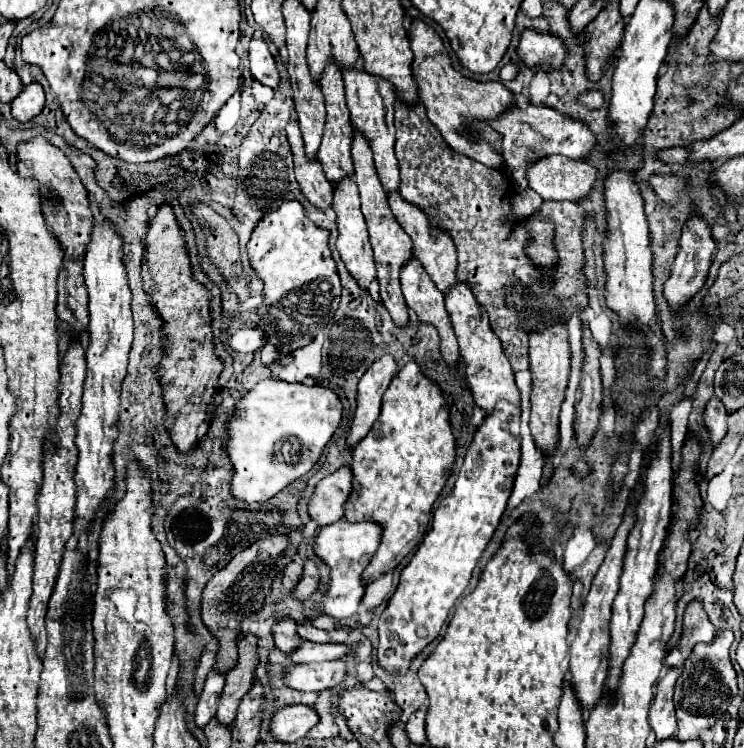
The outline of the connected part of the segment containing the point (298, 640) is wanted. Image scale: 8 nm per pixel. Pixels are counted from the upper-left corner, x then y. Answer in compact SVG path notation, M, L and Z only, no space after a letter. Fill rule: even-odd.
M284 619L280 621L278 625L274 625L274 641L276 641L276 647L290 655L292 651L296 651L296 647L300 647L304 643L304 639L298 635L296 631L296 621L294 619Z

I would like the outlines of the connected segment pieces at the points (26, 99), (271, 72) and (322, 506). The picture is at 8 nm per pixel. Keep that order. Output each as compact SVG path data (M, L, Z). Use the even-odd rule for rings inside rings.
M30 83L12 101L12 115L18 121L30 121L42 111L42 107L44 107L44 89L40 83Z
M252 39L248 53L250 53L252 77L258 79L262 85L276 89L280 83L280 75L276 69L276 61L268 49L268 43L264 39Z
M340 467L316 485L308 511L320 527L344 519L344 503L352 493L352 479L350 467Z

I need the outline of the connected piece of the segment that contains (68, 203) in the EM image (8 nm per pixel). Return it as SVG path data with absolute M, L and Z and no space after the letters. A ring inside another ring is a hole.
M42 135L32 137L30 141L22 141L16 147L16 169L22 177L36 177L40 181L42 193L42 211L48 227L58 237L64 259L62 271L58 275L58 319L62 321L62 329L68 329L70 335L80 335L88 327L88 291L84 287L84 247L88 245L88 235L92 229L92 211L88 205L88 191L84 189L80 177L76 175L70 159L62 149L54 147Z

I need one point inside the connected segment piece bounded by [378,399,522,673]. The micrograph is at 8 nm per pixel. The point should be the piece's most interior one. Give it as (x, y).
(440, 570)

